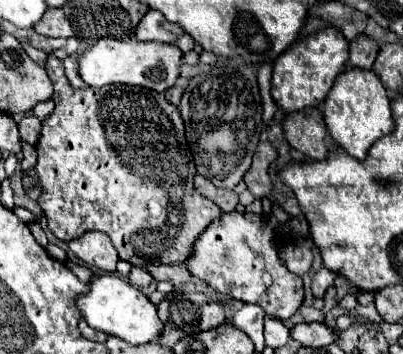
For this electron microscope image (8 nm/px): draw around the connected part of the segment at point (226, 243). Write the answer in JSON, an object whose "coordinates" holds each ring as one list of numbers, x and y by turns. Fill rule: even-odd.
{"coordinates":[[273,206,267,224,263,224,263,216,259,214,221,214,221,218,213,220,207,232,201,234,201,240,197,240,193,260,187,264,189,272,205,280,217,292,229,294,245,304,261,306,267,316,277,320,291,318,303,302,303,284,301,278,291,274,277,256,281,242,275,238,275,226,287,220,289,216,279,206]]}

